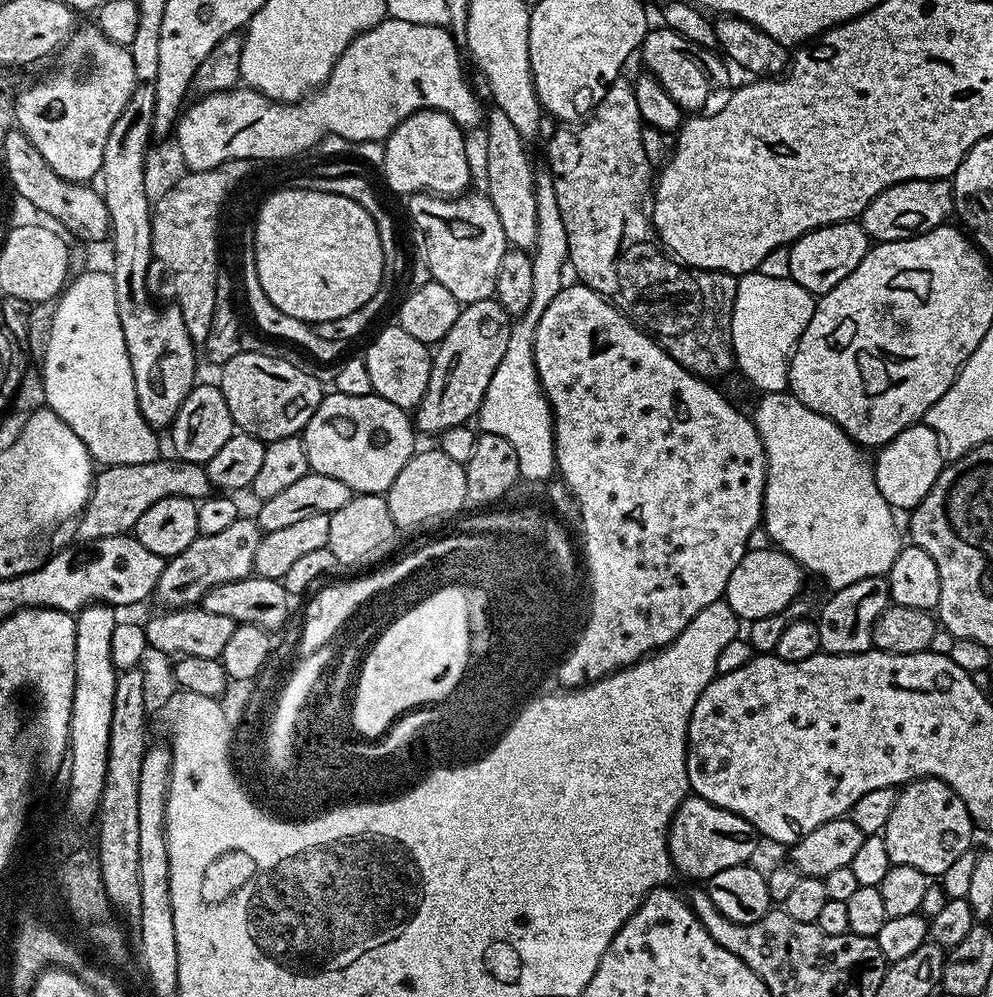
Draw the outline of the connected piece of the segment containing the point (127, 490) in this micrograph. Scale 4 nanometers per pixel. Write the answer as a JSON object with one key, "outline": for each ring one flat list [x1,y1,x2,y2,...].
{"outline":[[159,458,142,465,114,465,100,470,104,472,97,471,91,496,78,516,80,525,76,528,77,534,84,542,122,536,131,533,138,518,142,518,154,502,162,502,162,498,181,496,199,502,213,495,214,489,205,465,171,459]]}

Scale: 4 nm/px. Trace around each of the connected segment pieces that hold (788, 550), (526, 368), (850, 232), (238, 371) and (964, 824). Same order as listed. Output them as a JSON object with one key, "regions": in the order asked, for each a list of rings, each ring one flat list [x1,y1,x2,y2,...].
{"regions":[[[787,390,765,392,759,398,751,417,762,438,768,463,762,527,769,541,787,556,793,556,811,575,813,572,821,576,832,590,862,582,862,578,887,577,894,558,900,553,902,532,895,526,894,509,879,493,873,465,864,457,865,449,851,440,829,416,802,406]],[[542,170,535,175,535,201,538,205,538,238,532,254,533,291,527,310,515,319,511,328,511,340,507,343,506,354,495,370,487,386,483,402,476,415,479,429,502,436,508,440,518,458,519,477,525,481,549,481,556,472,555,423,548,400,541,390,533,356,534,334,546,307,564,287,562,268,567,265,569,240,566,238,565,223,558,208,557,194,551,173]],[[845,220,843,224,827,224,821,228,802,234,787,249,787,275,798,286,813,294,823,294,834,290,842,278,846,278,866,258,870,247,870,237,864,233,863,223]],[[241,350,219,369,218,374,218,387,222,390,222,398,226,398,226,406,230,406,233,425,265,442,303,433,326,394,306,369,268,352]],[[912,780,897,791,894,810,882,833,892,865,914,866,929,878,940,878,962,854,973,847,972,816,962,798,941,780]]]}

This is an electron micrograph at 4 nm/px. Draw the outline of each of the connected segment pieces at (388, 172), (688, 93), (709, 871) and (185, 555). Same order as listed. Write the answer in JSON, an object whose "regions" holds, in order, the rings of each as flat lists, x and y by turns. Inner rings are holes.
{"regions":[[[427,108,408,116,383,141,384,180,392,192,415,194,430,192,433,196,454,197,469,191,472,168,468,165,468,148,464,145,465,129,437,108]],[[663,26,653,27,649,31,638,56,639,59,644,59,644,64,648,67,645,69,656,77,666,94,670,94,670,98,674,98,674,102,682,110,703,109,700,107,708,100,708,76,712,76,712,84,716,88,722,87,728,80,728,72,724,69,725,61,713,49,698,46,682,38,682,34]],[[689,794,680,803,668,826,668,853,673,869,679,875,681,872,696,880,692,882,707,882,714,874,730,870,730,866,748,864,756,852,756,840,756,827,746,822,746,818,730,810,722,810,722,806,714,806,695,794]],[[234,518,230,526,220,528,218,534,197,536,194,542,190,542,190,546,186,546,186,550,182,550,182,554,171,557,165,563,158,578,154,600,164,610,190,608,199,605,214,586,229,584,253,575,254,554,258,554,261,535,260,526,255,519]]]}

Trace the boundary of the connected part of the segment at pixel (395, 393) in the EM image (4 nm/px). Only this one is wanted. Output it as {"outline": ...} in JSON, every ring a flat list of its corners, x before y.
{"outline":[[399,326,384,328,372,340,368,352,363,353,366,370,370,370,372,391,377,396,386,398,386,402,394,402,394,406,412,410,419,405,426,394,426,386,430,382,433,353,429,345,418,342,418,338,410,338,406,330]]}

